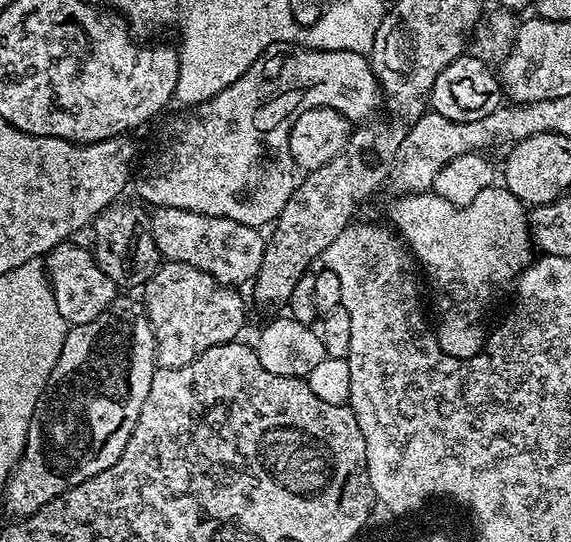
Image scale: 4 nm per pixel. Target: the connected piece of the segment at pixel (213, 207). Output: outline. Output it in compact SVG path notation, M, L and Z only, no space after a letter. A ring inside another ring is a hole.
M274 43L269 45L261 53L261 57L257 57L257 61L253 61L253 65L249 65L249 69L245 69L245 73L241 77L237 77L237 81L233 81L233 85L229 85L225 89L221 89L221 93L217 93L211 99L206 99L203 103L194 104L190 109L183 109L180 115L175 115L167 124L163 127L163 144L159 147L159 152L148 161L143 167L143 172L138 175L134 180L133 187L139 190L139 195L144 199L144 204L151 203L152 208L156 207L172 207L173 209L181 209L182 211L192 211L193 213L201 213L202 215L208 215L209 217L229 217L229 221L241 221L241 225L249 225L250 227L258 227L260 229L274 224L275 218L281 213L281 209L285 209L285 201L289 201L291 192L293 190L293 182L287 175L279 175L279 163L275 157L269 157L265 160L265 173L263 173L263 181L261 181L261 191L257 191L251 199L251 203L247 207L235 207L233 199L225 199L227 191L233 191L233 175L235 171L227 171L225 173L225 157L239 157L241 153L247 153L249 155L249 139L255 139L255 147L261 149L259 145L263 146L261 153L266 153L268 156L274 151L282 152L287 145L287 134L291 132L291 126L293 121L297 121L297 117L301 117L301 113L305 113L309 109L317 109L318 107L328 107L333 109L337 113L341 113L345 118L352 121L367 121L372 118L371 115L378 107L381 107L381 92L379 90L379 82L377 77L373 73L371 68L371 60L367 55L361 53L353 53L352 51L316 51L314 47L305 47L298 43Z

